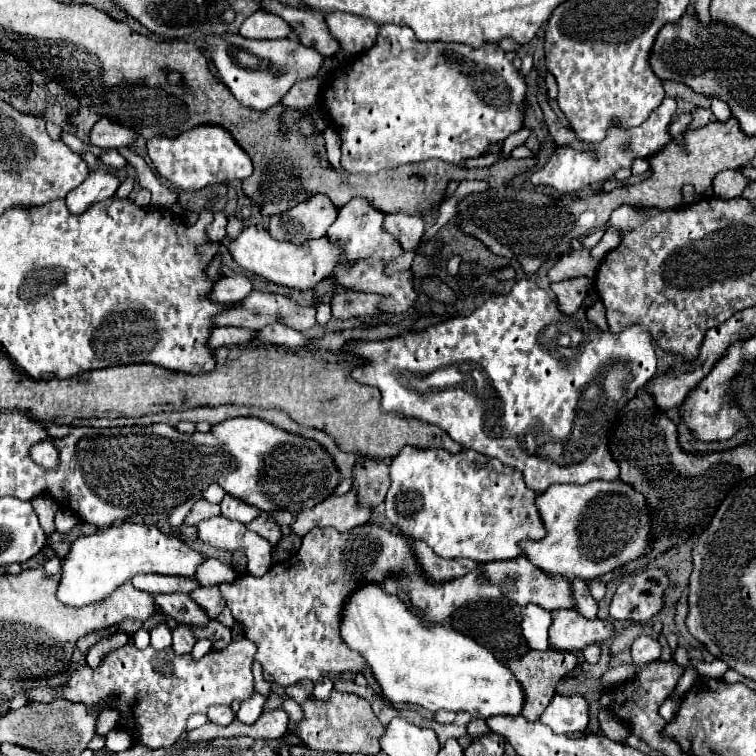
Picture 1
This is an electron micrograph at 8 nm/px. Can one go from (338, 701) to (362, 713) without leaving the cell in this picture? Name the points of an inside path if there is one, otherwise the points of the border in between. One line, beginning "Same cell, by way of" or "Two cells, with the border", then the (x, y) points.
Same cell, by way of (349, 712)

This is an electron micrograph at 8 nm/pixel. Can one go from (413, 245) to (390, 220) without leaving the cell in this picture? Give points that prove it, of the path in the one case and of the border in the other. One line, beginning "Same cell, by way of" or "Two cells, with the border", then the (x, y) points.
Same cell, by way of (403, 222)

